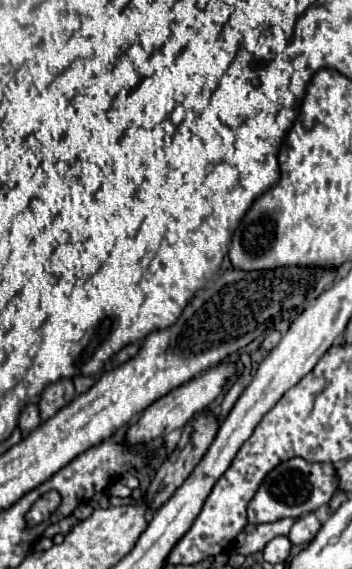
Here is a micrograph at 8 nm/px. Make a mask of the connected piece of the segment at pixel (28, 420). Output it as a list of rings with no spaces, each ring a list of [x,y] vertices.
[[[34,403],[26,405],[24,411],[20,413],[20,429],[22,429],[22,433],[28,435],[30,431],[34,431],[34,429],[40,425],[40,421],[42,421],[42,419],[40,419],[38,407],[36,407]]]

